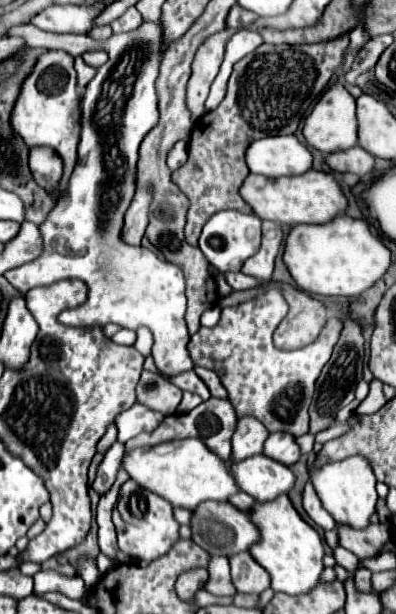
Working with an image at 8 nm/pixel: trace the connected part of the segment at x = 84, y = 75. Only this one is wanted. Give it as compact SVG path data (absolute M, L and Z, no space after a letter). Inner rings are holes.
M76 57L76 71L78 71L78 91L82 93L84 87L86 87L86 83L94 77L96 69L92 69L90 65L86 65L86 63L82 61L82 57Z

